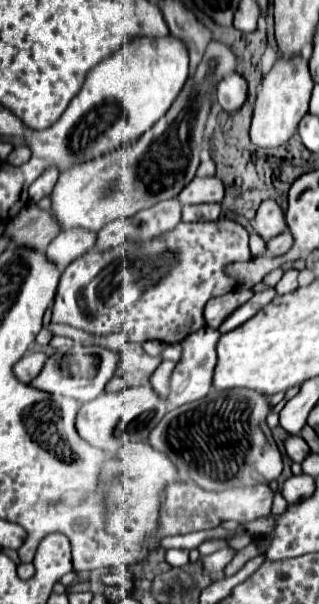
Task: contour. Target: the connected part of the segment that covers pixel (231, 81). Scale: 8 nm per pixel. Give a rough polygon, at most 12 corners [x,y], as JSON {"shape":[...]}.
{"shape":[[239,73],[217,85],[223,111],[237,111],[247,97],[247,81]]}

